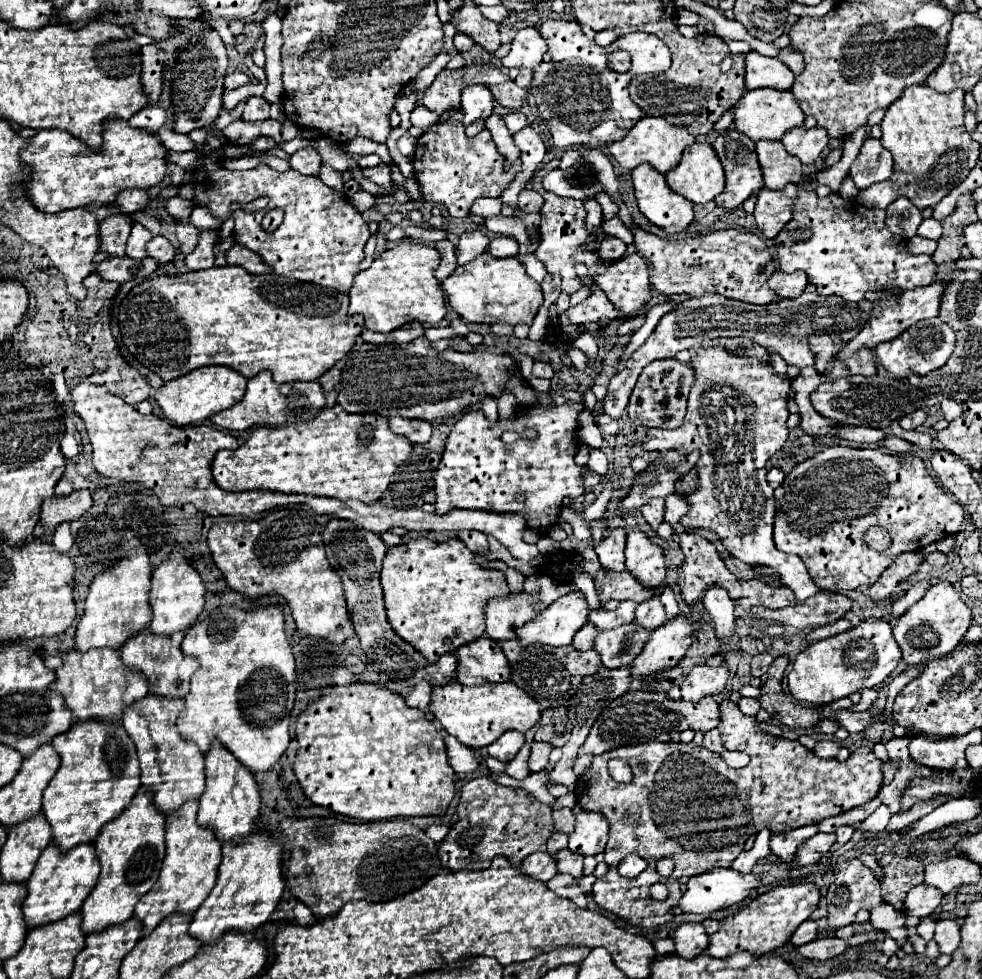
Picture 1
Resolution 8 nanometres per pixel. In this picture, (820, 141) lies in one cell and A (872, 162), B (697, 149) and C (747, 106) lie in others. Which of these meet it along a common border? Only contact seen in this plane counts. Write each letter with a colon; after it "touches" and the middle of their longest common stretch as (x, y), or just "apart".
A: apart
B: apart
C: touches (789, 130)

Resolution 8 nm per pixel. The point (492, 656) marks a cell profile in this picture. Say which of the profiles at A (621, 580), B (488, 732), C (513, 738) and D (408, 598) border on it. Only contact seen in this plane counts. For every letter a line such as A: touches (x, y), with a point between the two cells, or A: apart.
A: apart
B: touches (481, 683)
C: apart
D: touches (469, 643)

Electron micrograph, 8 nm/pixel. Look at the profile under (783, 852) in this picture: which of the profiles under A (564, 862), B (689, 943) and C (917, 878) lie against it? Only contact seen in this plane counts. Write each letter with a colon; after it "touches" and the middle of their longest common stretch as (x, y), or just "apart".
A: apart
B: apart
C: apart

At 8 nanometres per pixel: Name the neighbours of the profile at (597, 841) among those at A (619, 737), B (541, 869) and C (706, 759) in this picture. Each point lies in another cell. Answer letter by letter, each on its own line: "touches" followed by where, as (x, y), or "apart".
A: apart
B: apart
C: touches (603, 817)

